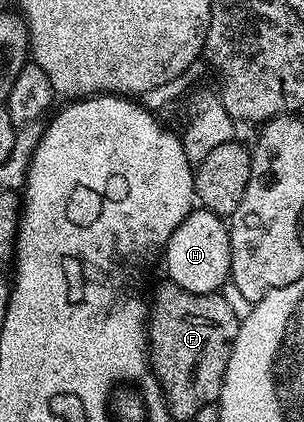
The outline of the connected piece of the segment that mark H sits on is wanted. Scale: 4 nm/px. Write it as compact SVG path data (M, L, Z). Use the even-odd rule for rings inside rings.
M194 209L189 216L171 233L165 243L163 260L168 282L187 289L187 293L220 292L230 282L229 266L231 265L231 241L226 220L222 216L204 209Z

